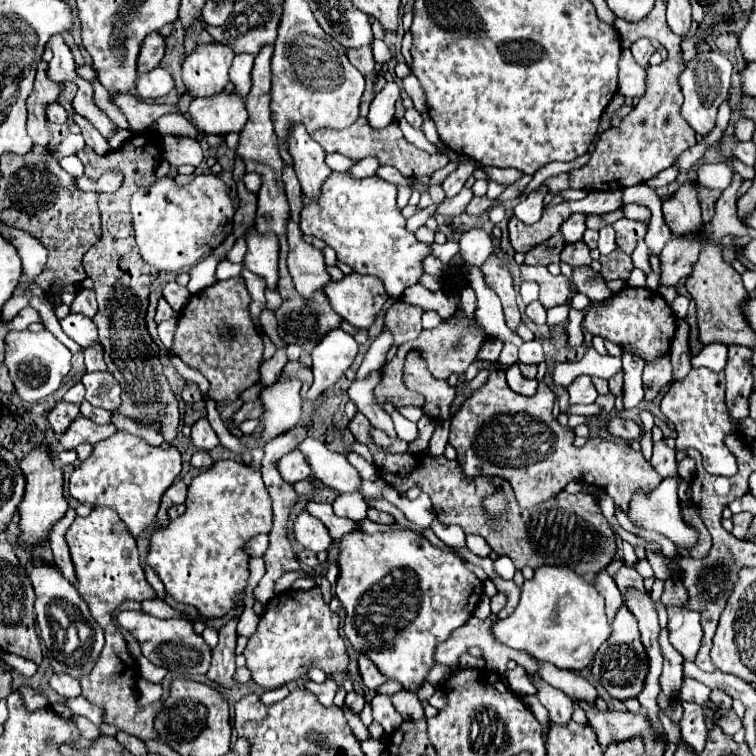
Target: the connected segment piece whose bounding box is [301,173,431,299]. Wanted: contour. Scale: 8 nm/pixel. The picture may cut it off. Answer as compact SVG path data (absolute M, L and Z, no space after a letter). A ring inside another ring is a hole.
M333 173L321 187L321 195L317 201L303 197L305 207L301 211L301 231L303 231L303 235L319 237L327 245L331 245L337 253L337 259L347 263L355 273L373 275L373 277L381 279L387 295L399 299L403 289L415 285L419 281L419 277L423 275L421 261L429 255L431 249L425 243L419 243L415 239L415 235L405 229L405 217L401 215L401 209L397 207L395 199L397 199L397 187L379 177L353 179L347 173Z

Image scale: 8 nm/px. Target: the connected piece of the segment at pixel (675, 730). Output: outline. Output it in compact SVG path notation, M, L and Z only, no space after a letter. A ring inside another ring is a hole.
M663 711L659 713L659 718L663 726L663 730L667 735L667 738L670 742L679 744L682 740L680 728L678 725L674 724Z

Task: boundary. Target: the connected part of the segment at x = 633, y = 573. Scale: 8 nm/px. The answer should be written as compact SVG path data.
M621 567L617 573L615 573L615 583L617 583L617 587L621 589L621 591L625 591L627 587L635 587L635 589L639 589L639 591L645 591L645 587L643 587L643 577L637 573L637 569L633 569L633 567Z

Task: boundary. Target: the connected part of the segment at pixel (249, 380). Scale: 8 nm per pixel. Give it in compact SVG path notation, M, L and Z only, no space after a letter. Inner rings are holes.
M241 277L217 281L211 287L191 295L175 329L173 353L177 353L193 369L199 369L211 383L211 399L217 403L233 403L239 393L259 381L257 367L263 359L263 341L255 331L249 315L251 297ZM227 325L233 335L225 339L221 329Z

